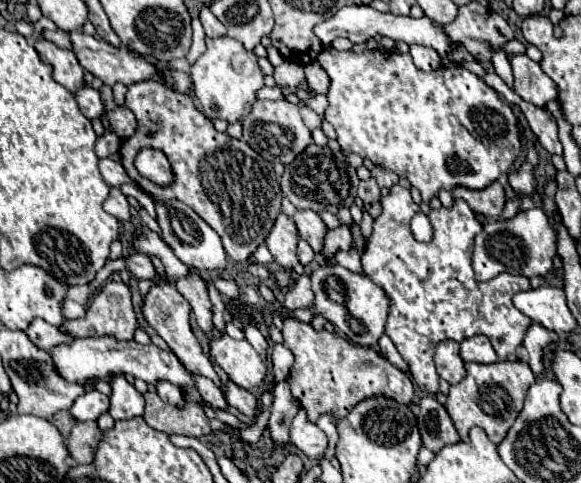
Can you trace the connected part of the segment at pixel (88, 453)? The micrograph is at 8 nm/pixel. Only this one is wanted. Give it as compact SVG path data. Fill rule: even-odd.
M75 422L67 438L67 450L77 464L89 464L93 460L93 450L99 442L99 432L101 430L95 422Z

